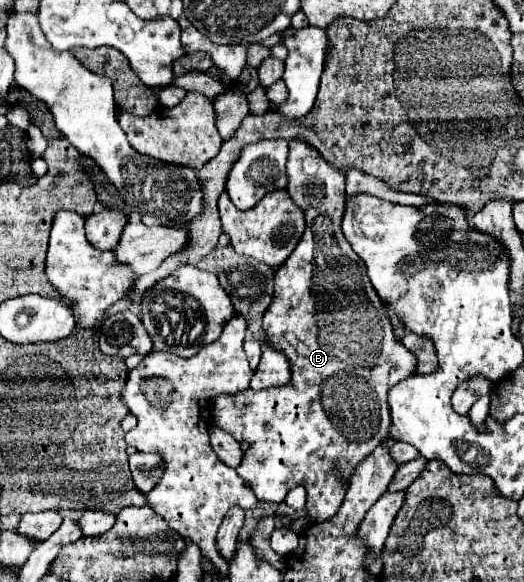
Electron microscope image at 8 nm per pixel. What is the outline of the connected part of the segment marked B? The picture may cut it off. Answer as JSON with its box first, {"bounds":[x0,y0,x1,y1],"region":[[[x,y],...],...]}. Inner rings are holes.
{"bounds":[212,141,416,523],"region":[[[290,141],[286,173],[288,195],[304,211],[306,229],[292,255],[274,275],[274,297],[264,313],[262,329],[266,333],[264,341],[284,351],[290,359],[292,381],[284,387],[262,391],[246,389],[240,393],[214,397],[212,421],[236,441],[250,443],[236,471],[252,487],[260,501],[282,503],[288,489],[302,483],[308,489],[308,519],[320,523],[330,519],[344,499],[342,479],[334,475],[332,465],[338,461],[344,469],[344,477],[348,477],[356,463],[370,455],[374,447],[388,437],[386,431],[392,425],[392,419],[386,393],[392,385],[414,373],[416,359],[400,341],[394,341],[394,329],[390,329],[390,319],[386,317],[382,301],[366,275],[366,267],[342,235],[340,221],[346,201],[344,173],[326,163],[316,149],[300,141]],[[356,289],[360,289],[358,303],[348,303],[344,295]],[[310,453],[318,453],[318,459],[312,457],[314,461],[306,461]]]}

